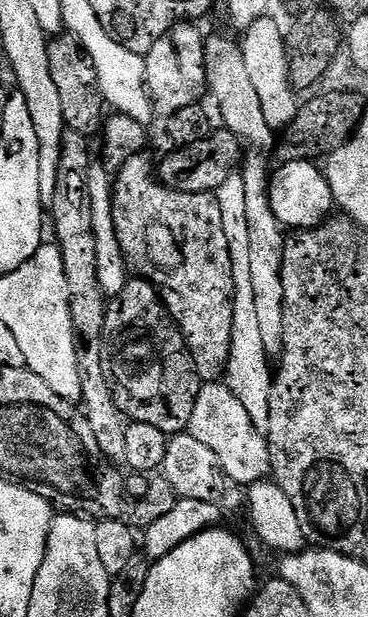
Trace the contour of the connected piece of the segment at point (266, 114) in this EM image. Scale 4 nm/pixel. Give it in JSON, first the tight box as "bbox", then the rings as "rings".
{"bbox":[239,16,299,132],"rings":[[[266,16],[251,24],[249,30],[244,31],[239,45],[243,52],[243,64],[247,64],[247,72],[255,87],[255,93],[259,95],[259,105],[263,108],[263,117],[274,132],[284,131],[286,126],[291,125],[293,117],[299,109],[298,91],[293,89],[289,82],[289,65],[285,55],[285,35],[283,26]]]}

